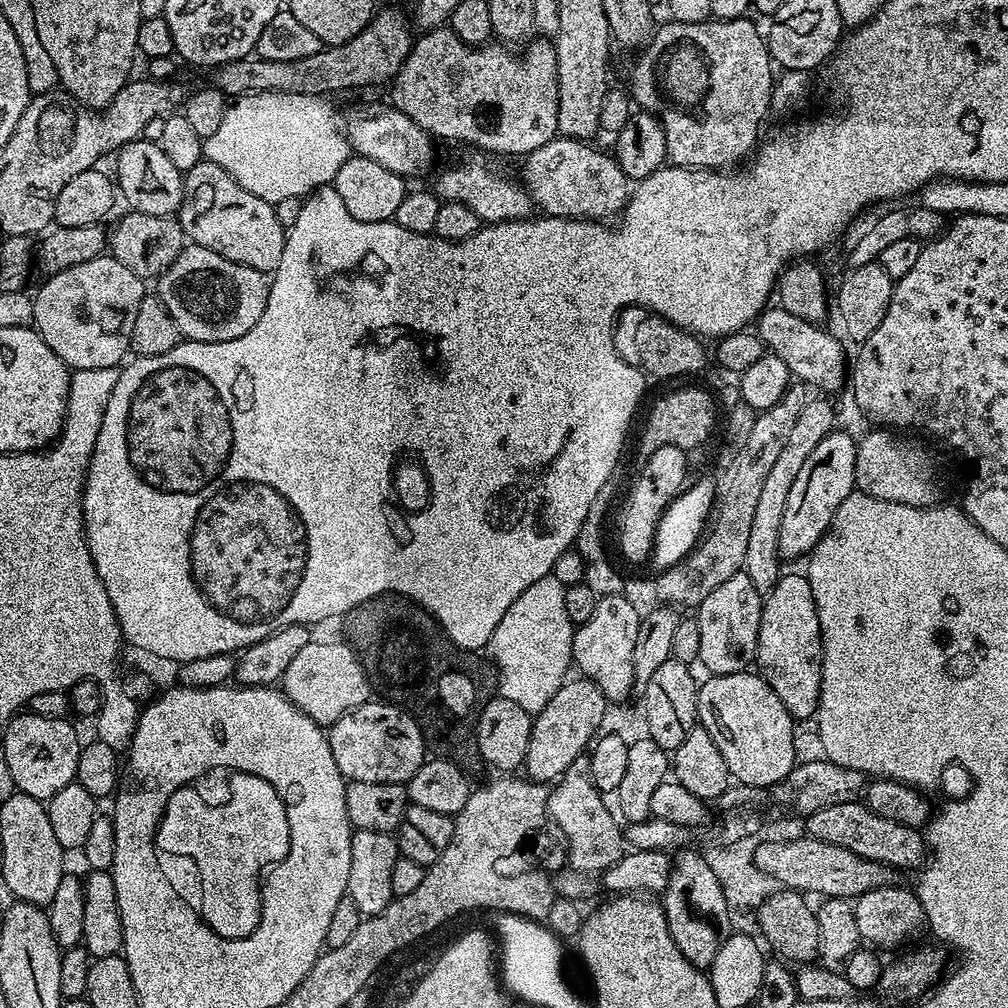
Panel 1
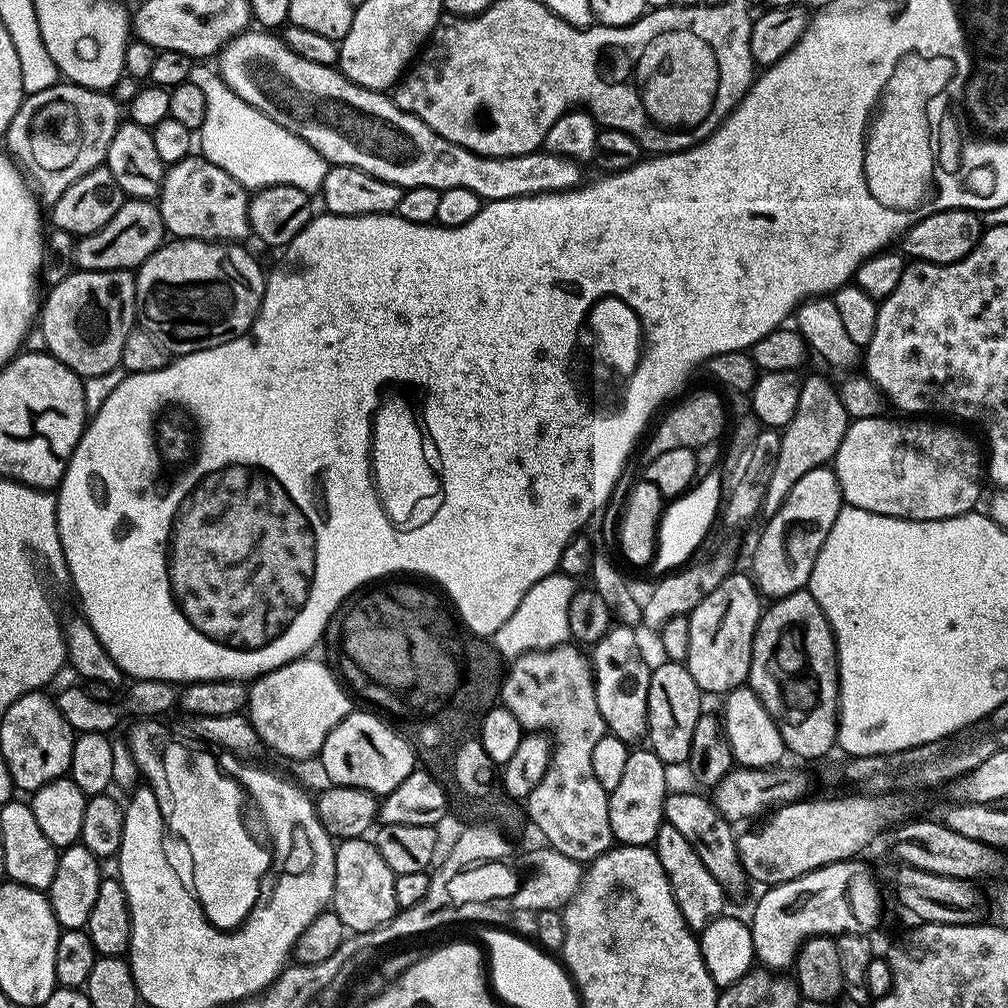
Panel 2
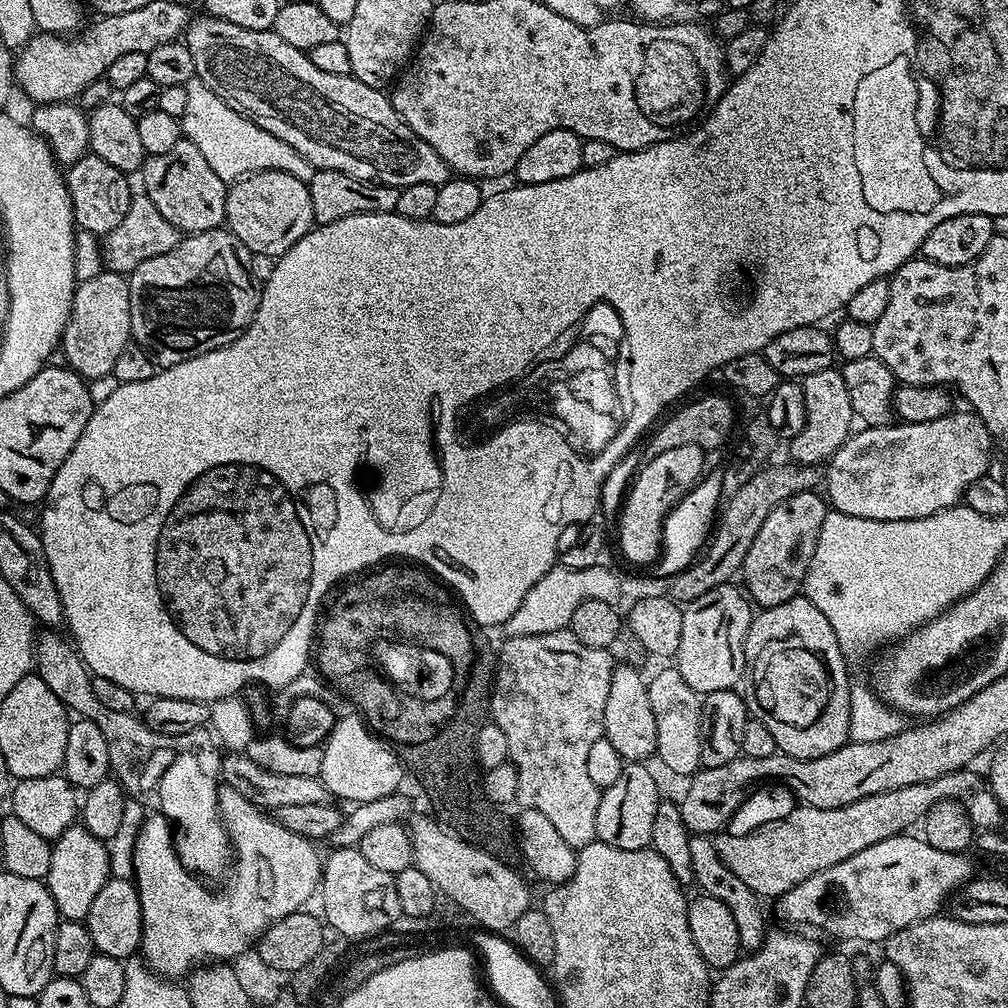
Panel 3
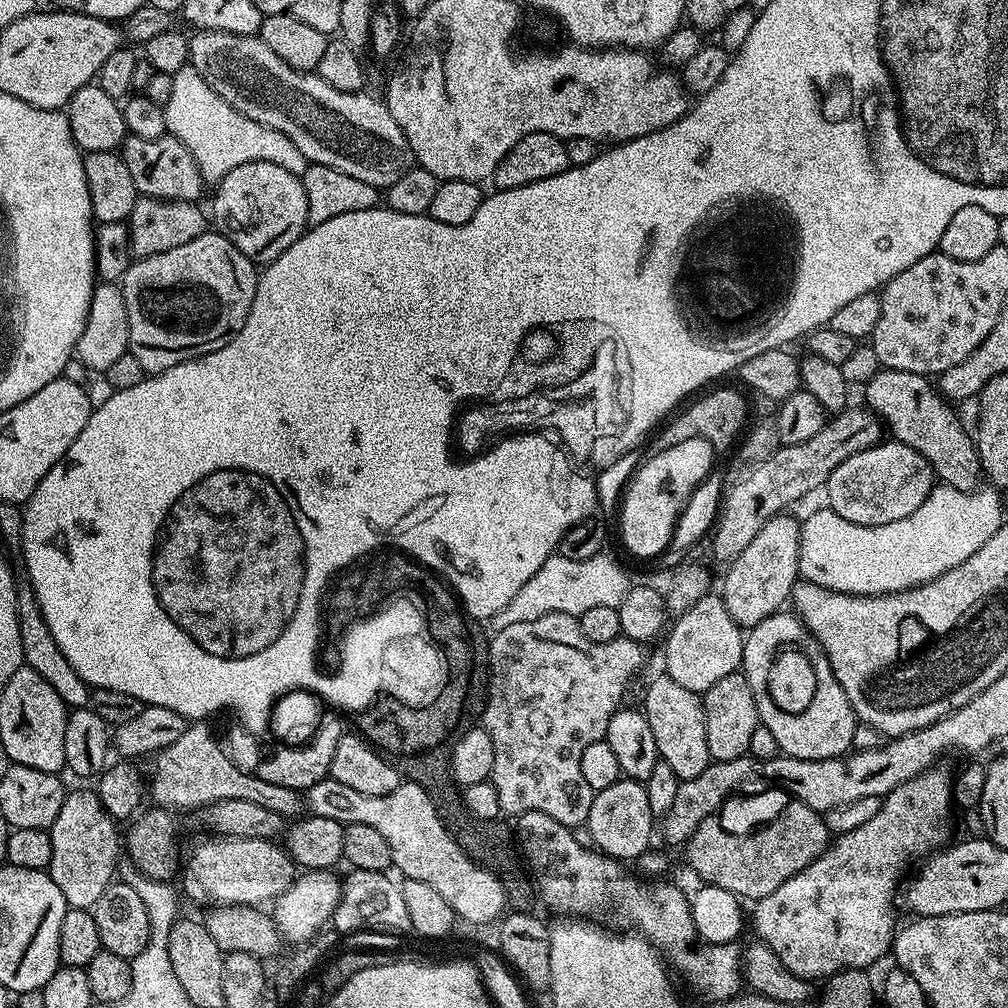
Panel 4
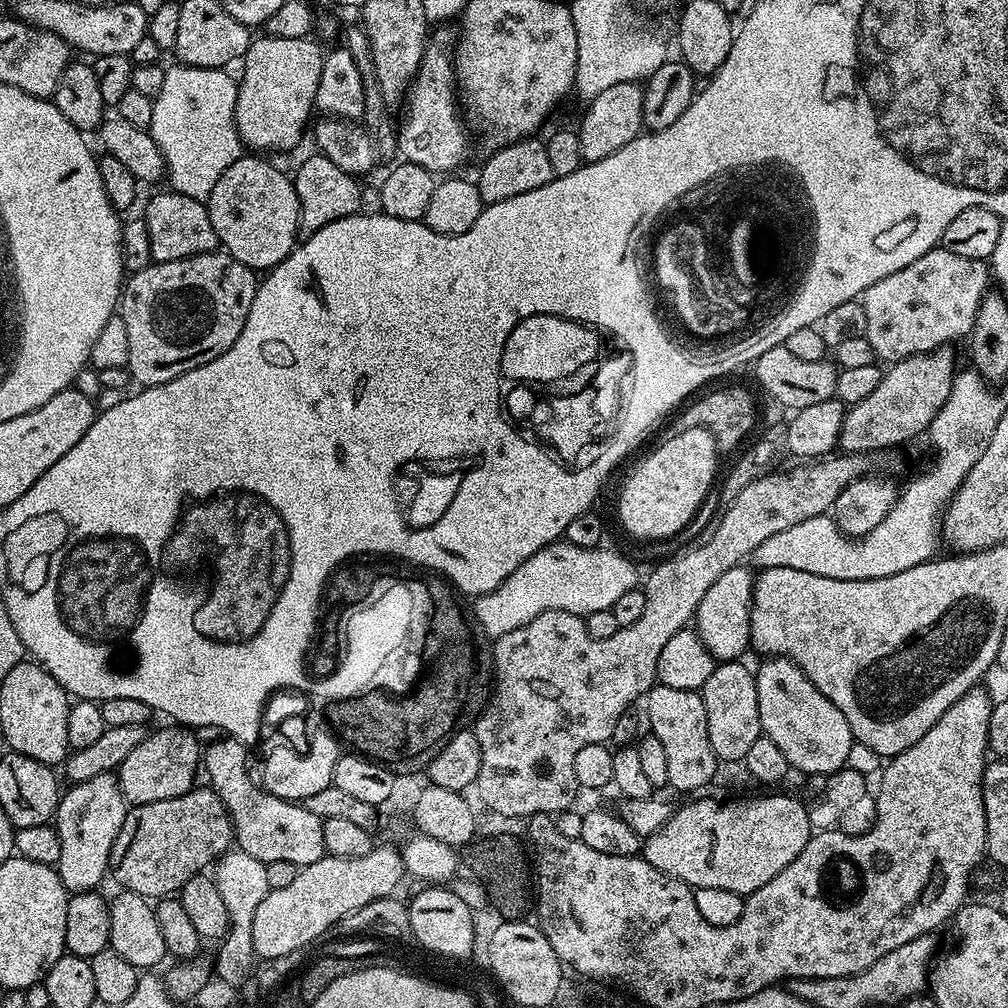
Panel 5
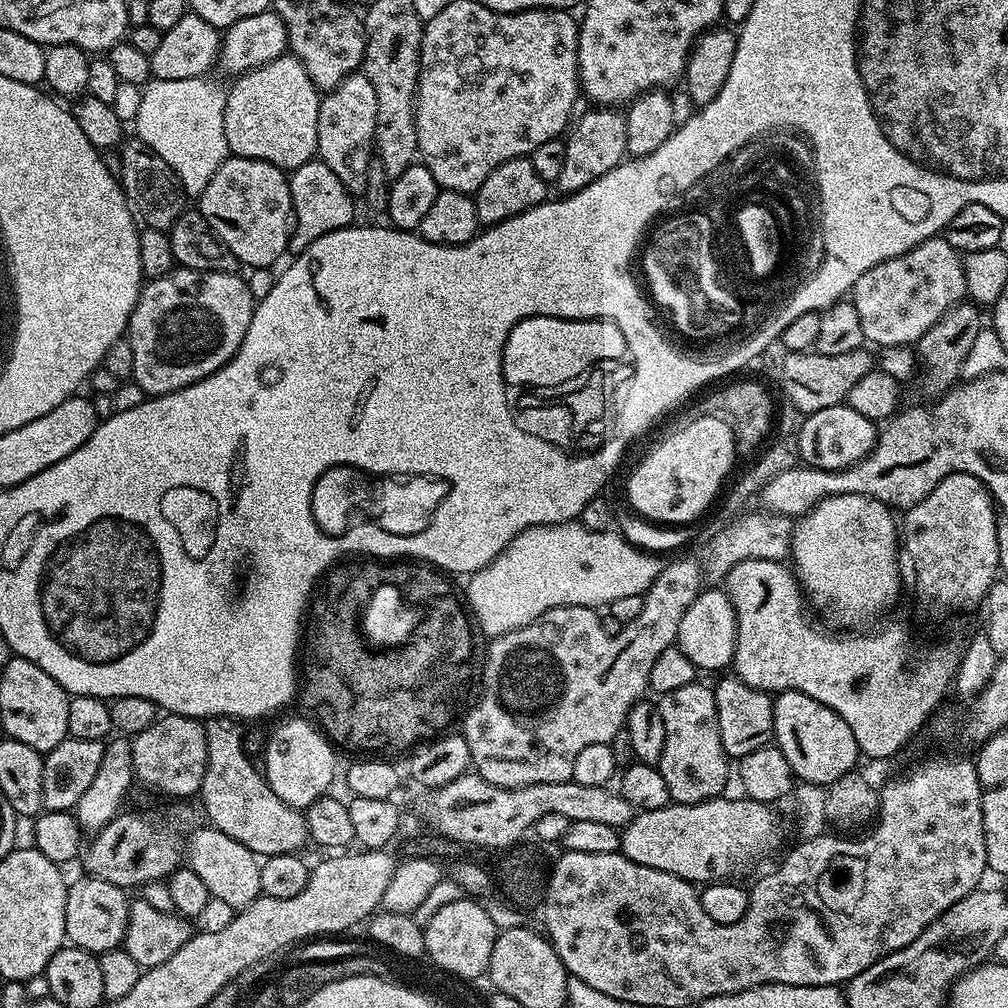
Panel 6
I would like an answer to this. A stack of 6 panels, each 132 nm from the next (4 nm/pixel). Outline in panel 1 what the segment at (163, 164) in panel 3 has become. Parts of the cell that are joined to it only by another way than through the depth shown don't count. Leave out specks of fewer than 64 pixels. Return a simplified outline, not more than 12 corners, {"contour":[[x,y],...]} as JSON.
{"contour":[[202,158],[183,173],[191,243],[265,274],[282,262],[274,205]]}

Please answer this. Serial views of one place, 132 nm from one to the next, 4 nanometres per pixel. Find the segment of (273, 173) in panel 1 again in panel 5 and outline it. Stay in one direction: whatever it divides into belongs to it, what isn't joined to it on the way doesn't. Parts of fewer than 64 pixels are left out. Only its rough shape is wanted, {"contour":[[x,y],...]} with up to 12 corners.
{"contour":[[179,62],[150,131],[171,191],[207,201],[242,155],[237,81]]}

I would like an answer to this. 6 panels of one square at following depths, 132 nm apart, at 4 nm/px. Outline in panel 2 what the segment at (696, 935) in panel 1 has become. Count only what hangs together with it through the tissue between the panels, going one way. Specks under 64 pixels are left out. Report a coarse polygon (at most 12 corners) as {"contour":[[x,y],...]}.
{"contour":[[666,822],[654,847],[689,928],[725,911],[726,893]]}

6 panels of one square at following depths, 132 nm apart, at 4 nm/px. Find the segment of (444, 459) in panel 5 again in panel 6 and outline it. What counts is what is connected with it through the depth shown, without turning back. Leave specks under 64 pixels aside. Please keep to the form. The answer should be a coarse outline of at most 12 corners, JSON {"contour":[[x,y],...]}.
{"contour":[[320,468],[344,504],[388,512],[396,540],[424,536],[452,496],[436,472]]}

